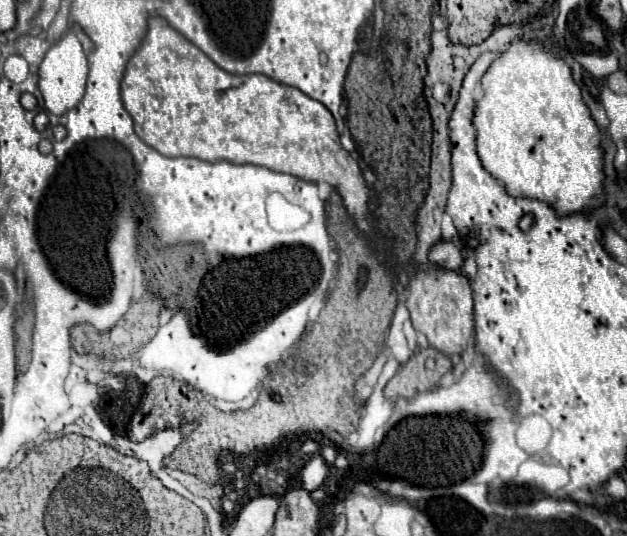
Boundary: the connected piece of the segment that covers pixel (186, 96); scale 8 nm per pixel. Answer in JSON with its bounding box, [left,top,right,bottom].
[122,17,370,229]

